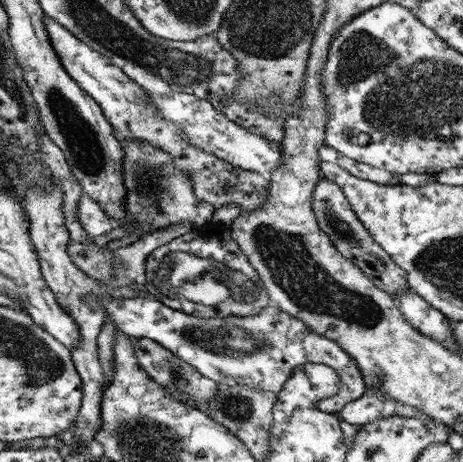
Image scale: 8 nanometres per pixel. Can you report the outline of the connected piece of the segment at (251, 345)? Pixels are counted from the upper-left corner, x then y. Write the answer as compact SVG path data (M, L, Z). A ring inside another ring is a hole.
M92 293L85 296L86 304L95 306L97 302L103 304L106 319L111 320L120 332L137 339L155 340L215 381L224 376L230 384L279 393L294 374L295 367L306 363L325 364L337 372L340 391L319 401L317 407L332 414L340 413L348 403L358 400L368 388L364 385L363 373L355 360L336 341L316 334L303 320L290 316L275 304L263 308L254 316L198 318L170 308L160 301L141 297L118 299Z

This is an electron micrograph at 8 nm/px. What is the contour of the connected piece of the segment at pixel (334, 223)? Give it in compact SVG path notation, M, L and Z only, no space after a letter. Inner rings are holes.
M321 178L312 191L312 210L315 212L319 227L331 237L333 246L349 261L352 261L376 288L391 294L402 294L409 290L406 271L402 270L380 245L373 239L366 227L360 222L343 190L334 182Z

